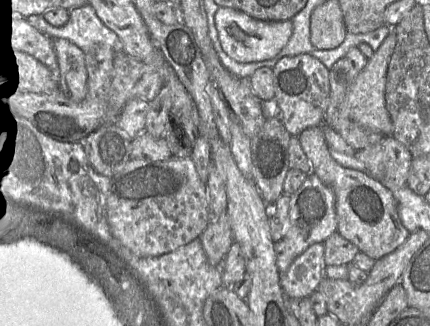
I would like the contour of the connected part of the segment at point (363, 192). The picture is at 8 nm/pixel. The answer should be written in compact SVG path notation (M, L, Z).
M320 126L305 129L298 135L298 139L313 167L313 172L334 192L337 233L375 261L390 254L407 240L411 233L400 220L397 203L391 190L368 173L346 168L337 163L330 154L330 148Z

